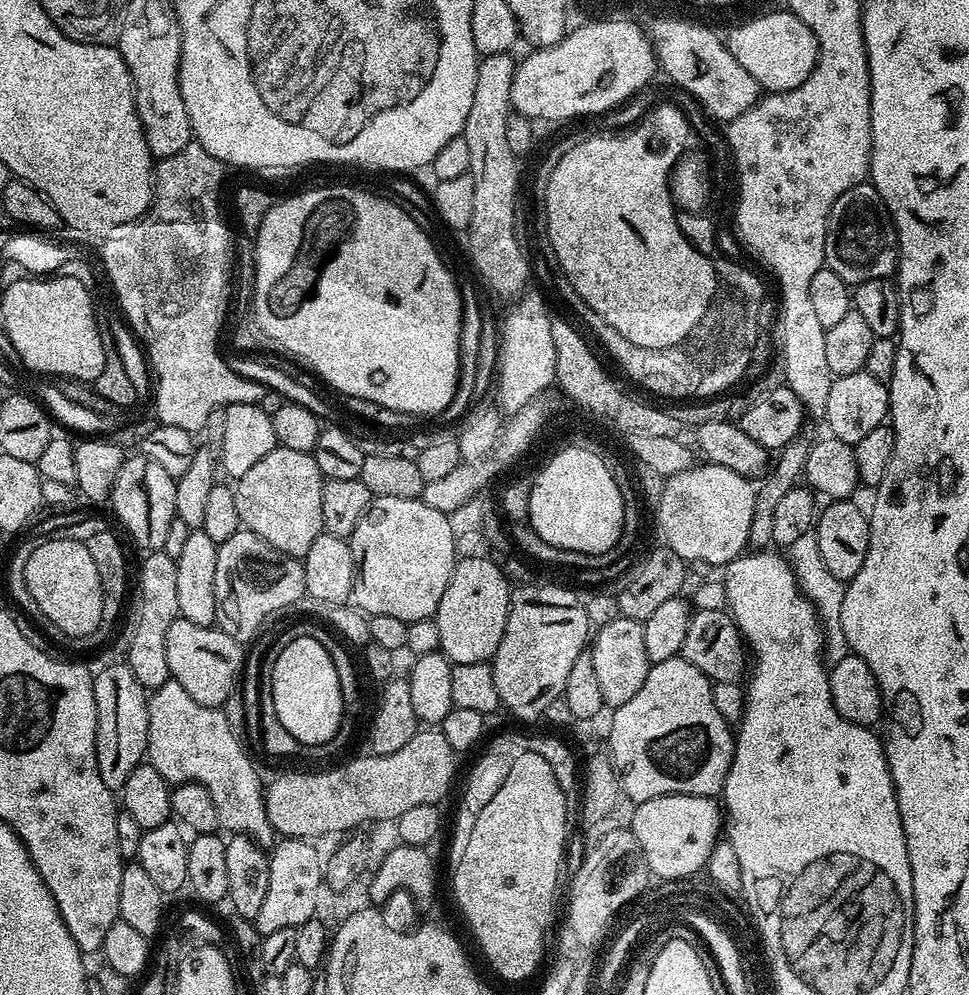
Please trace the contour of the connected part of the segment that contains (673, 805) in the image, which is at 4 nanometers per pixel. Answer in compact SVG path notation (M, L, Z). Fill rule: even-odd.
M659 796L636 804L630 827L634 838L638 838L638 846L642 846L653 877L660 880L692 878L699 868L701 871L707 865L710 850L718 843L722 808L710 796Z

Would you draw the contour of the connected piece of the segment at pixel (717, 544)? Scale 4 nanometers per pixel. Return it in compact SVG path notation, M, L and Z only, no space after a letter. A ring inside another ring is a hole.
M701 463L667 477L659 489L660 505L656 508L656 516L660 519L660 532L664 535L663 543L666 547L674 550L674 554L678 554L686 562L697 560L700 564L727 566L749 545L748 534L750 522L754 518L756 488L749 477L739 476L724 465Z

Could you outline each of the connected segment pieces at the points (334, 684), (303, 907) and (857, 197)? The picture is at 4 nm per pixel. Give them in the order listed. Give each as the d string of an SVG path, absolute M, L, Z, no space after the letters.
M312 638L298 639L288 653L278 656L272 676L274 710L278 719L302 746L334 740L346 709L338 678L338 670L330 654Z
M280 838L272 845L268 857L268 869L270 870L270 883L266 890L266 899L258 909L254 921L256 931L263 937L266 934L274 934L274 930L286 930L302 926L302 922L313 919L317 915L316 907L320 904L320 884L322 888L322 856L315 848L313 841L308 838Z
M870 182L846 190L846 194L834 202L828 215L824 263L850 286L870 278L888 278L895 273L898 263L896 228L878 190Z

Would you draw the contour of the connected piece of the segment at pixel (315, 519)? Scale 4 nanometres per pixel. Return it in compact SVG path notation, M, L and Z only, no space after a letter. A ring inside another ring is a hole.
M279 446L270 450L266 458L258 458L258 463L250 466L250 470L246 470L246 474L235 481L234 502L238 506L241 525L287 556L303 558L306 550L310 550L314 543L314 538L318 538L324 531L324 482L313 453Z

